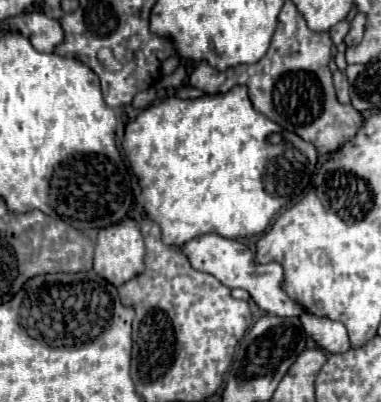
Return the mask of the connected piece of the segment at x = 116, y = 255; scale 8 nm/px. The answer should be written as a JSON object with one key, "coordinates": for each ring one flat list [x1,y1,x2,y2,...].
{"coordinates":[[133,219,105,227,97,235,95,273,119,287,143,271,145,245]]}

